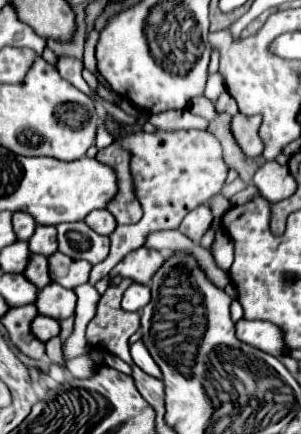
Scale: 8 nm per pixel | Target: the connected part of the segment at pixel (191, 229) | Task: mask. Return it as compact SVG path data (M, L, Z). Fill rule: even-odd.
M200 205L200 207L196 207L192 213L188 213L184 217L178 231L184 233L186 237L190 237L192 241L200 243L202 235L208 231L210 223L212 223L212 211L208 209L208 205Z

